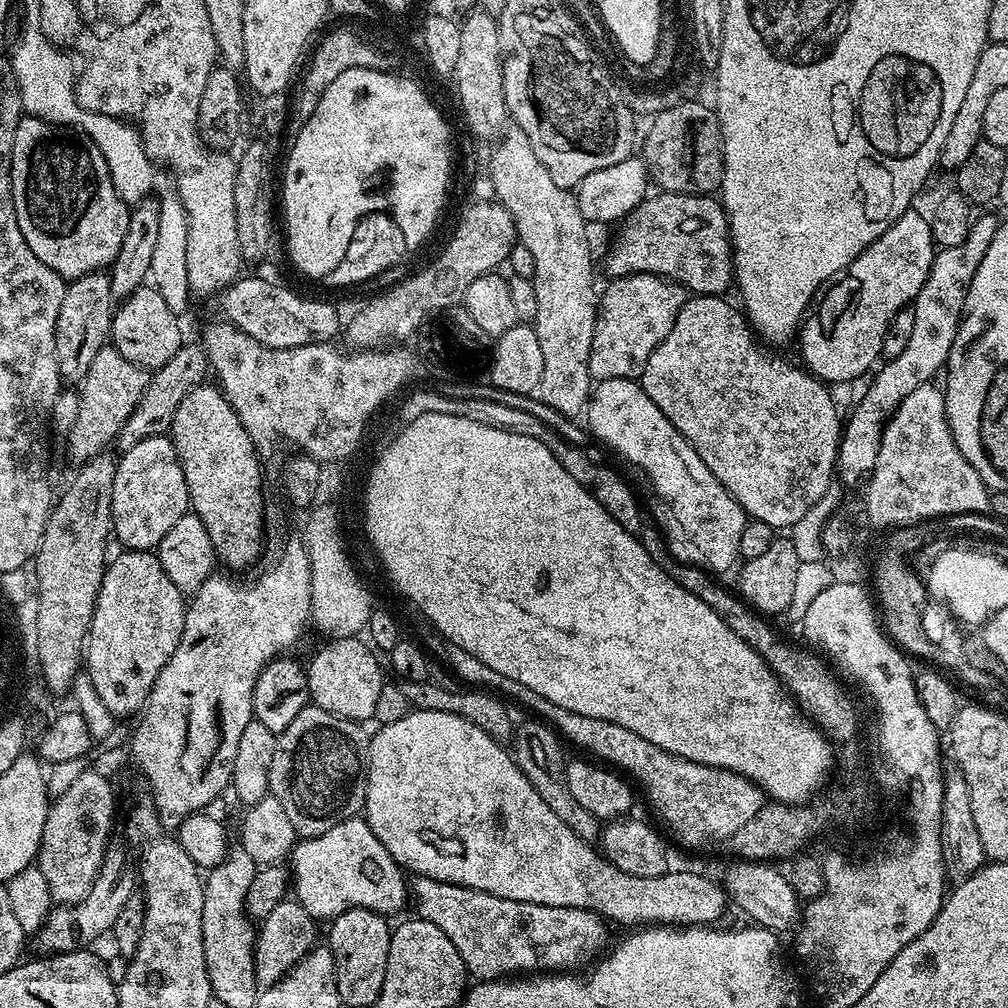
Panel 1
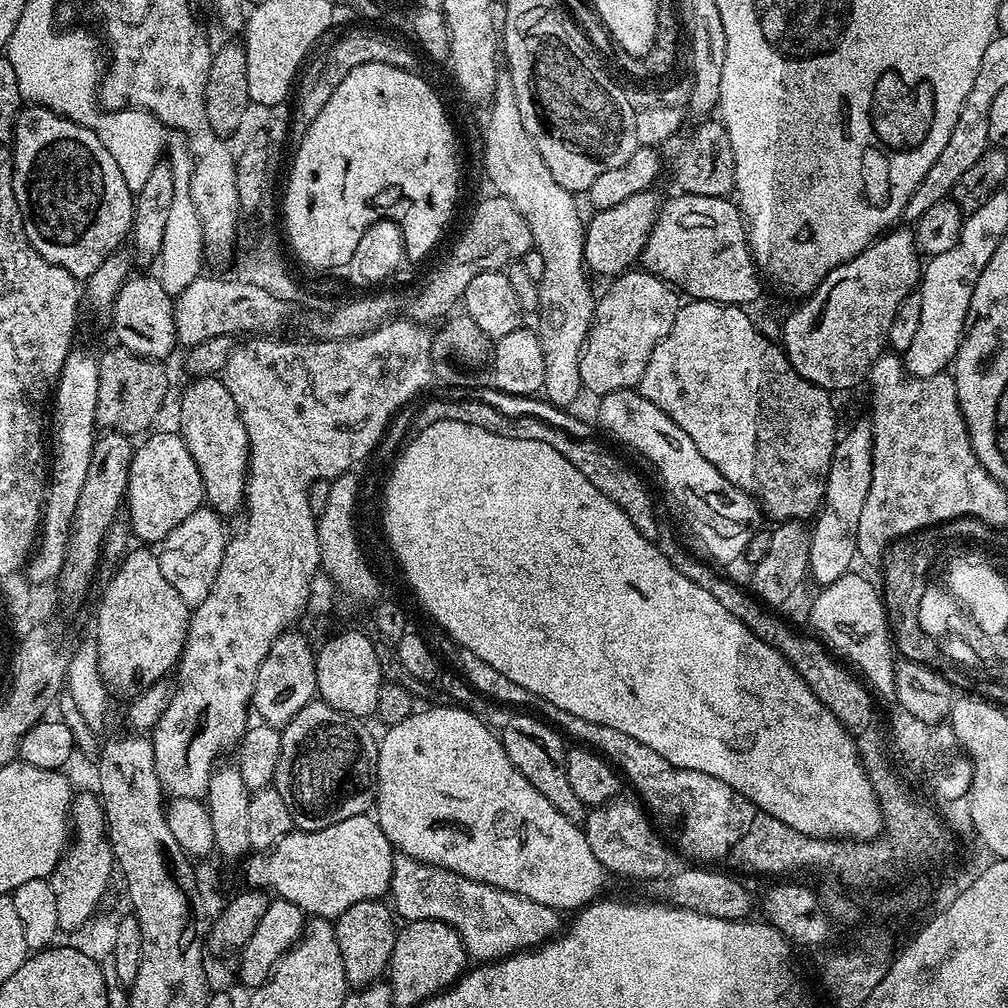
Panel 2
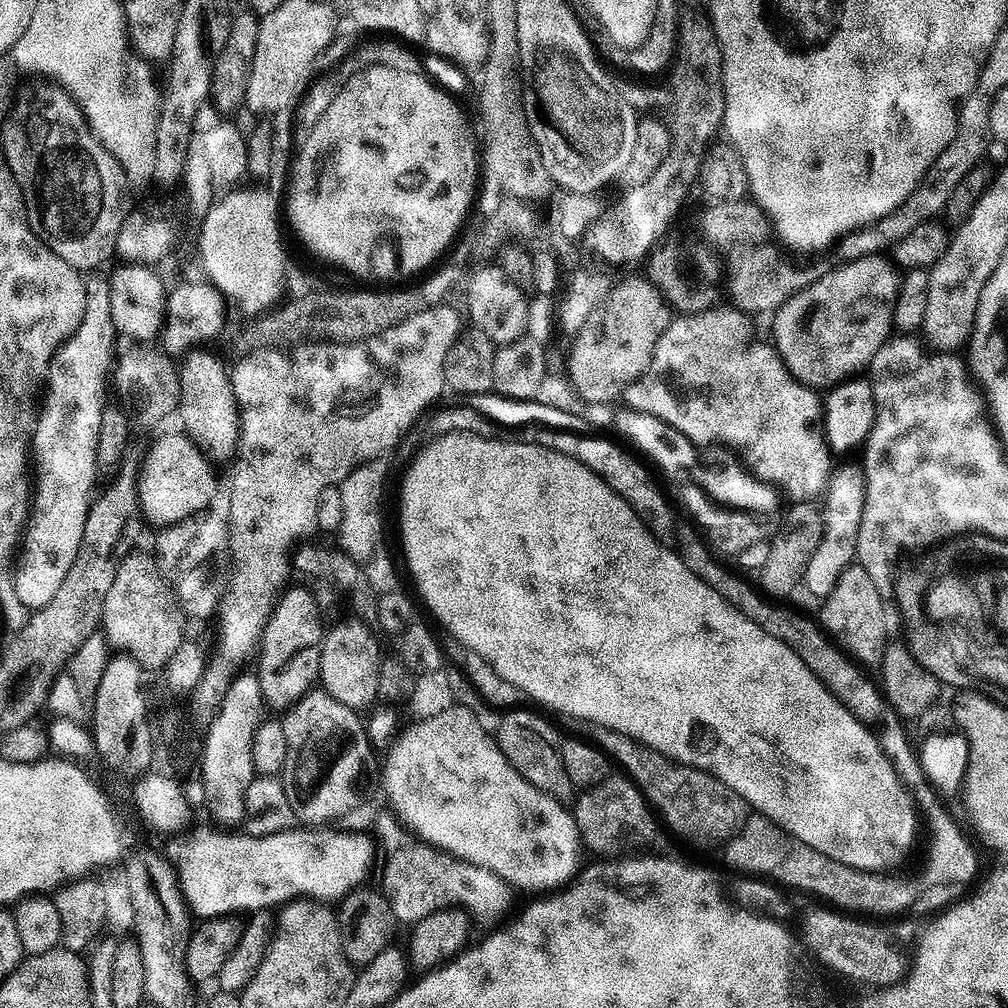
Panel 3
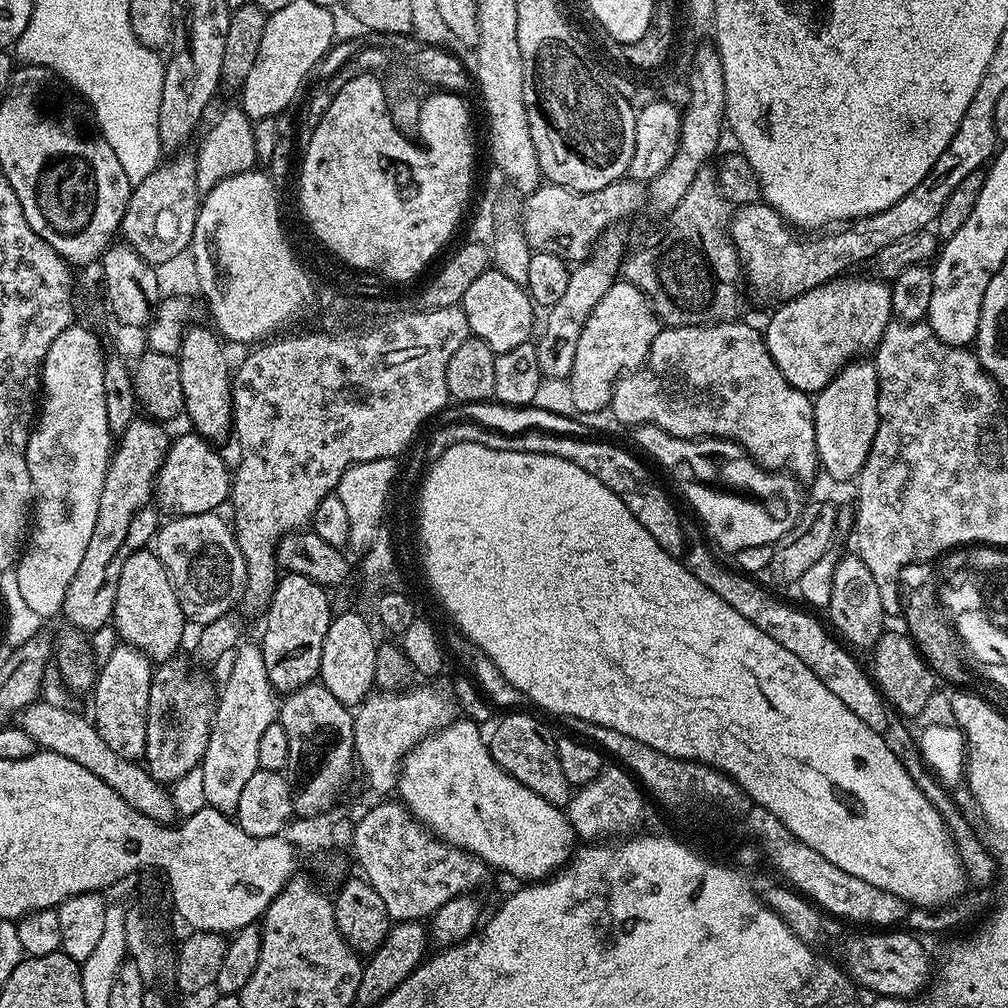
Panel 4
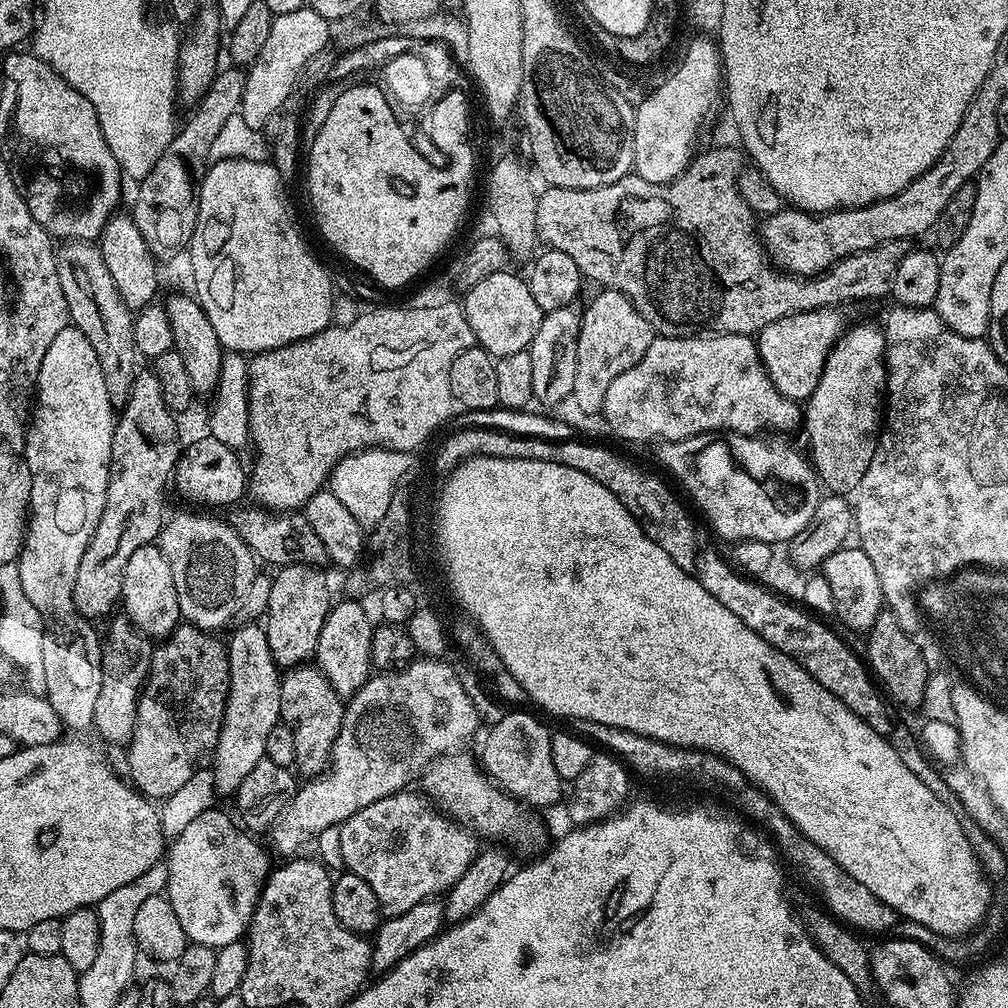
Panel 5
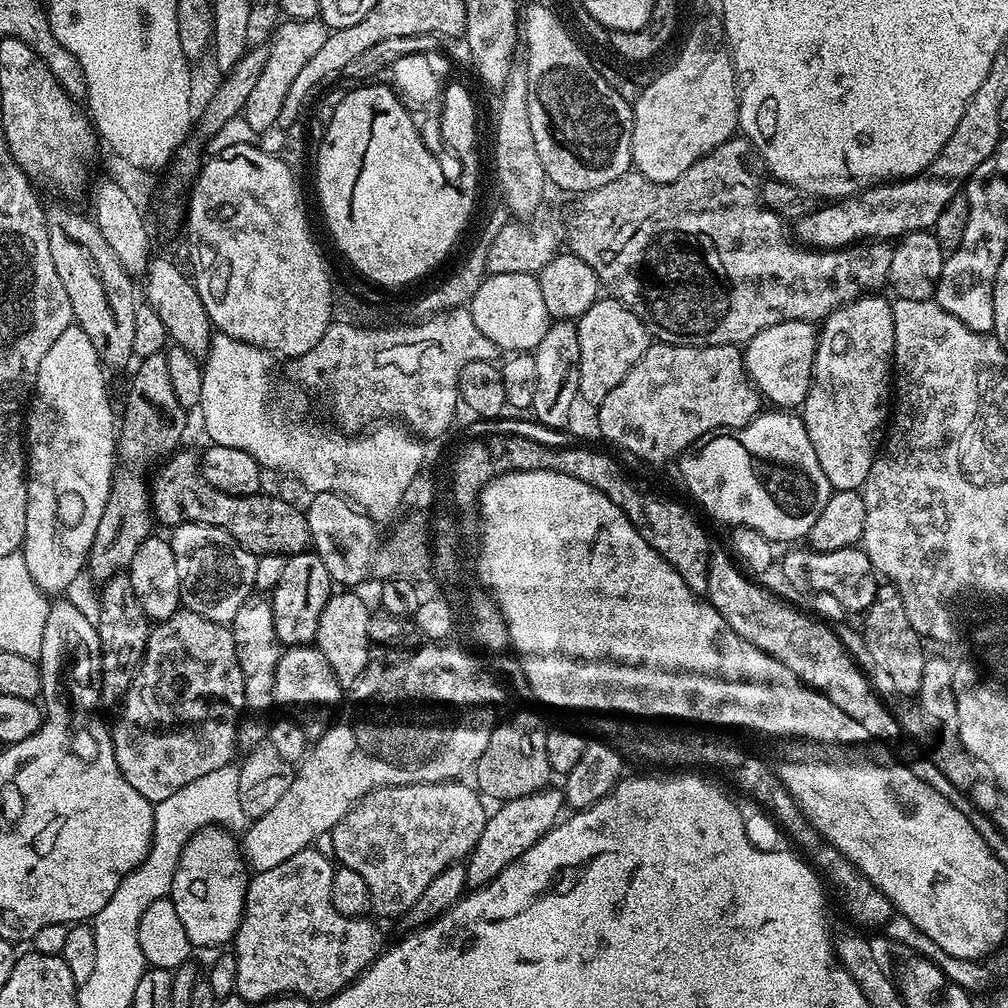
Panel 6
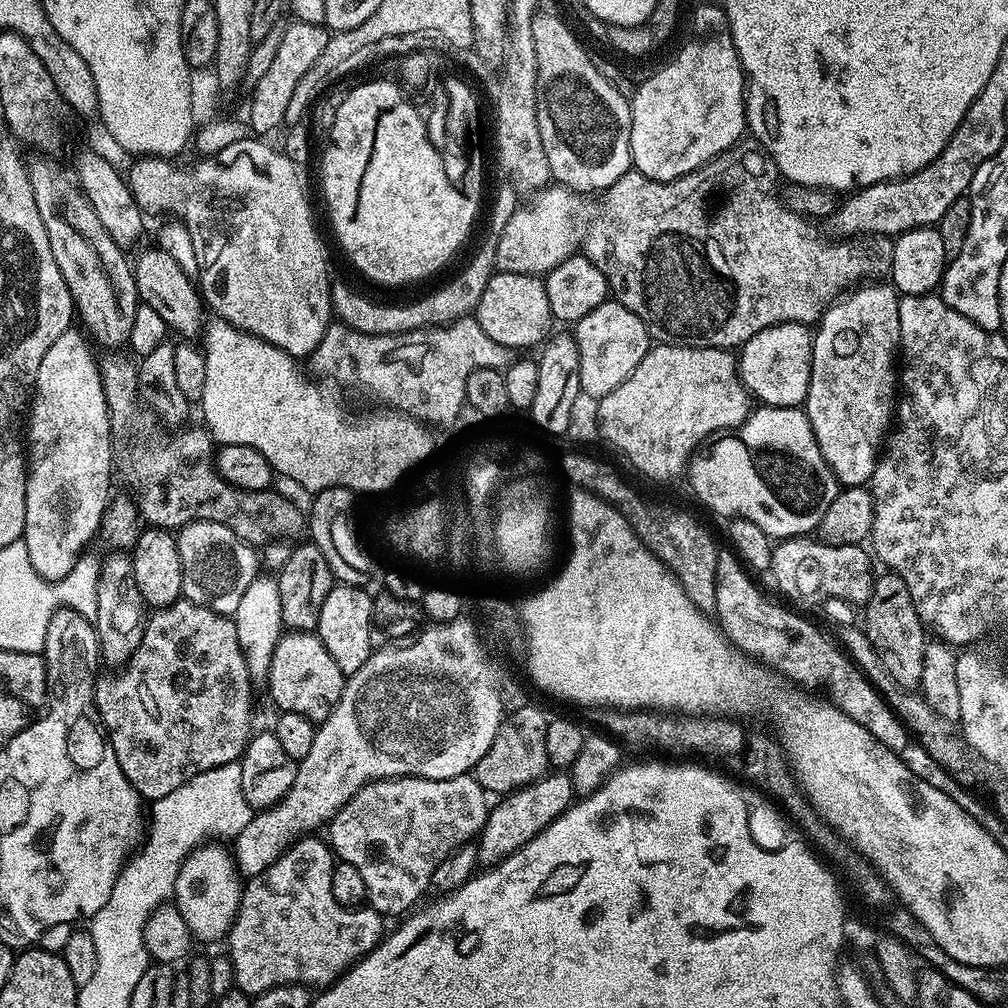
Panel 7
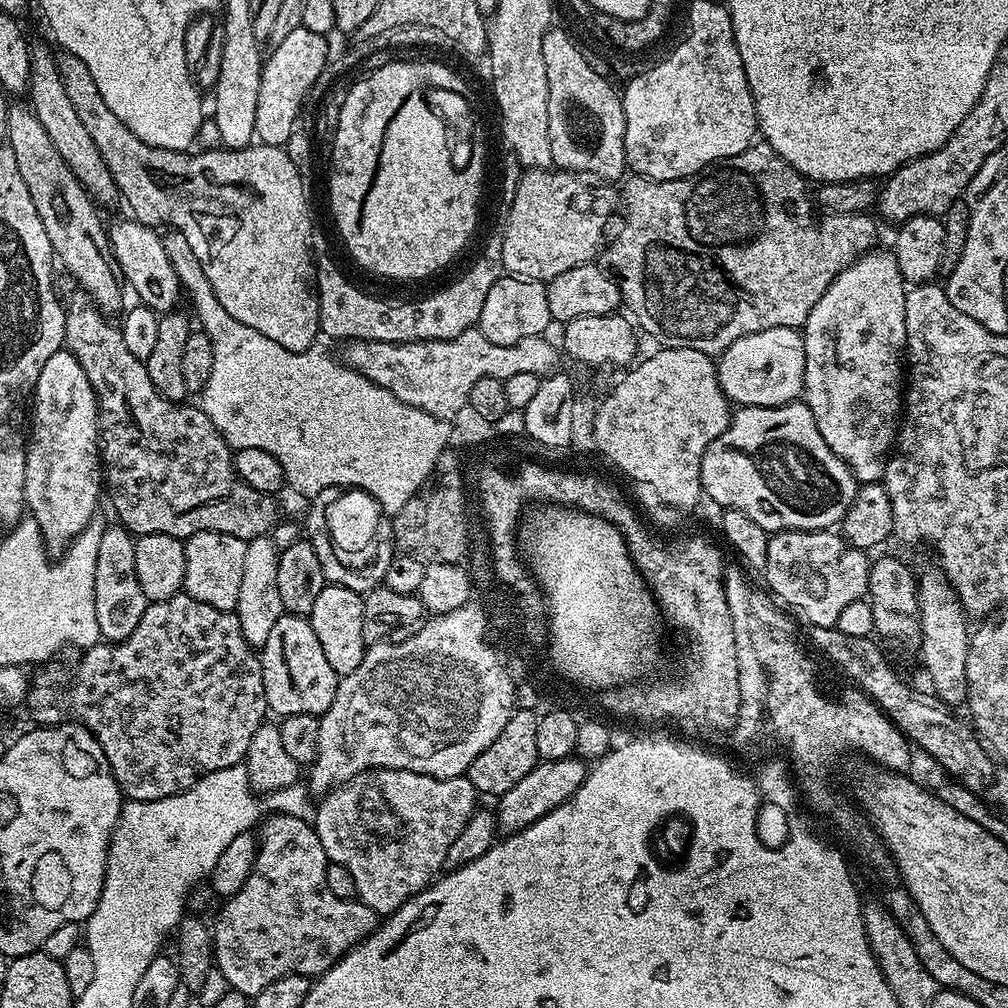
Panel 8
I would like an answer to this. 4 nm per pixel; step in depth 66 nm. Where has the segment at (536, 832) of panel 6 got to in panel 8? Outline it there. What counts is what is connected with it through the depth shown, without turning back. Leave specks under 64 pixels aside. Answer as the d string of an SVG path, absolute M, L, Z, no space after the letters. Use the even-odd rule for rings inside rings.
M575 755L561 760L540 760L515 786L510 786L504 795L499 797L497 808L494 808L496 823L505 833L521 832L526 826L538 822L550 810L562 806L578 789L588 776L589 765Z

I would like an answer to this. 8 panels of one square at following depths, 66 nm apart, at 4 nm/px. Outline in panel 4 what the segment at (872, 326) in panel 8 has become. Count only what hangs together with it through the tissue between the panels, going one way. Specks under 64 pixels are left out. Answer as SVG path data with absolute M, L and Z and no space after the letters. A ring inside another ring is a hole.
M856 358L841 368L839 374L814 396L816 455L819 467L832 480L859 477L868 461L874 434L880 425L878 414L878 378L871 359Z

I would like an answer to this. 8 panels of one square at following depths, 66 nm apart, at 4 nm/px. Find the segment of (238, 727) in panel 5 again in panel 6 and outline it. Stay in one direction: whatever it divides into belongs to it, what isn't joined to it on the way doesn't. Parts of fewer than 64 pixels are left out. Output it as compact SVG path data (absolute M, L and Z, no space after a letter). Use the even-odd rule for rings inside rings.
M250 598L234 614L231 630L234 634L234 646L238 654L238 666L242 666L244 683L244 703L249 709L264 712L274 704L274 674L278 670L278 658L282 651L280 639L274 630L272 605L267 599Z

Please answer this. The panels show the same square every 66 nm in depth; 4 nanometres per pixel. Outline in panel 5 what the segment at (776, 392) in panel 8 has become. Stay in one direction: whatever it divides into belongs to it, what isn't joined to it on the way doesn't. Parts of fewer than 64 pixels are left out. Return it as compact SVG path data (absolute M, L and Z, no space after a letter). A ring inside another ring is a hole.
M815 308L812 312L790 314L778 318L778 322L770 322L759 332L760 361L781 394L797 402L807 401L814 394L824 359L846 327L846 321L838 313L836 308Z

